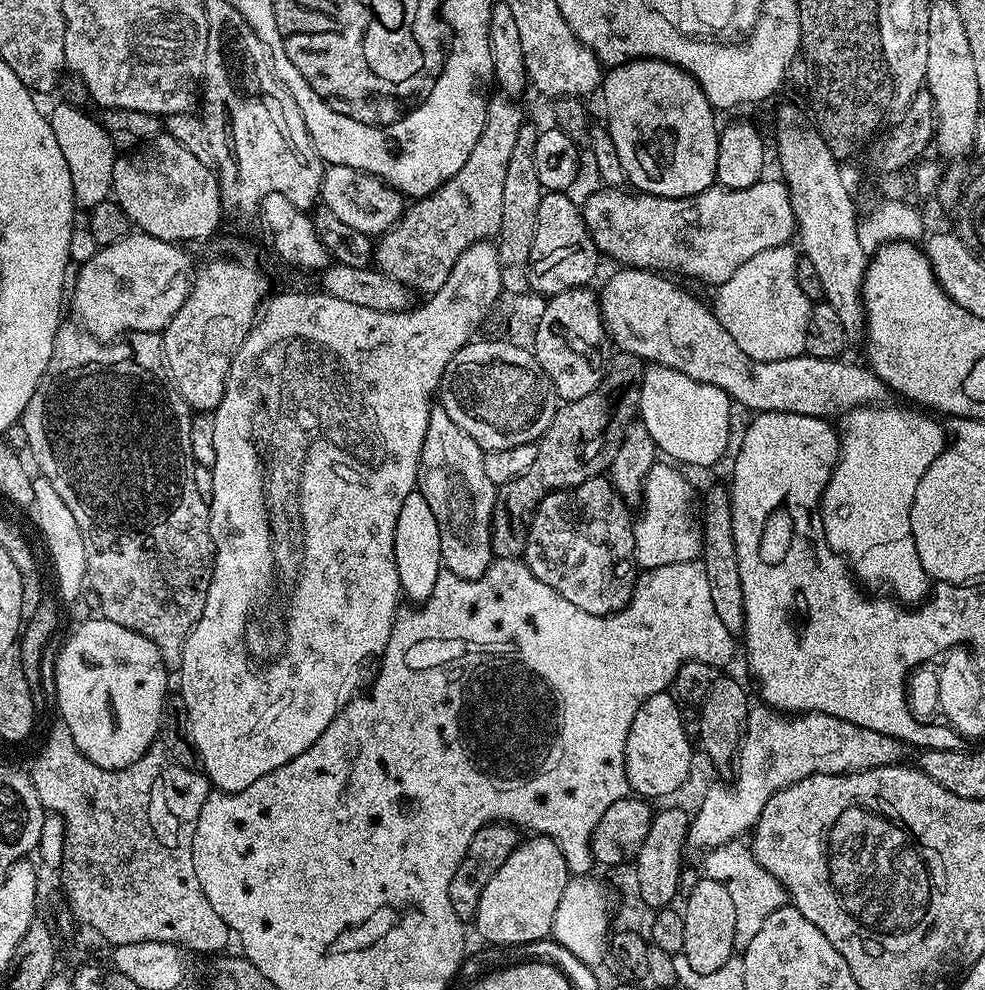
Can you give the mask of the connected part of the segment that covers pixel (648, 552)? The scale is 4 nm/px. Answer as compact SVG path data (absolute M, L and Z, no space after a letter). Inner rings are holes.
M657 462L652 465L650 474L644 479L644 490L642 493L642 505L644 504L644 509L641 510L640 520L638 516L638 523L634 528L636 534L636 545L632 551L632 558L637 569L643 570L645 568L657 568L658 566L674 566L678 562L690 562L691 560L695 560L701 555L701 529L696 526L692 528L692 484L679 471L683 472L675 463Z

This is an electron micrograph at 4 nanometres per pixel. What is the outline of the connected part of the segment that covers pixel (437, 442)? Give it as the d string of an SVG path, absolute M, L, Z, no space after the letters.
M439 406L433 407L426 426L426 438L422 442L420 455L420 475L418 477L418 490L426 498L430 510L434 513L434 522L438 522L440 535L440 558L447 571L458 574L458 578L473 580L478 578L492 564L492 511L496 502L498 485L486 478L484 465L484 449L475 447L466 434L446 414L446 410Z

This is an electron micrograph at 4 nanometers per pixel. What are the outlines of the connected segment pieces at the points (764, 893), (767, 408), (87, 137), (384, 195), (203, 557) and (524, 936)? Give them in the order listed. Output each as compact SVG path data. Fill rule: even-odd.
M740 840L724 843L703 855L705 856L703 875L712 881L726 884L730 898L734 901L734 944L738 952L742 952L750 944L766 918L774 910L785 907L790 900L785 887L753 858L751 849L742 843L744 842Z
M621 267L620 272L616 272L604 284L604 289L599 289L598 299L600 301L600 317L604 319L604 329L608 331L611 343L615 345L619 351L634 354L645 362L661 364L662 366L670 366L674 370L678 370L682 374L686 374L690 378L694 378L698 382L706 382L710 386L718 386L718 390L722 390L737 405L740 404L744 408L752 408L753 413L757 412L789 412L790 414L806 414L807 416L822 416L825 418L836 418L845 410L850 408L858 408L861 406L880 406L885 403L884 400L890 396L890 390L882 382L882 378L878 378L878 374L874 374L871 368L860 364L847 364L844 358L826 359L816 358L810 355L795 356L794 358L782 358L778 362L758 362L754 358L750 358L750 354L742 354L742 350L738 346L738 342L734 342L734 338L730 338L730 333L726 330L726 326L722 326L722 322L718 322L715 311L711 307L708 308L702 301L691 296L684 288L679 288L672 279L667 275L661 274L656 270L645 270L643 268Z
M56 104L48 116L50 126L54 130L54 138L62 149L62 158L66 158L66 166L70 166L70 182L76 195L76 203L87 210L98 206L98 202L112 196L112 179L114 178L114 162L118 149L112 145L113 137L95 116L87 116L80 108L72 104Z
M341 164L325 167L320 197L323 207L328 208L340 222L373 238L393 228L406 209L405 197L396 188L368 172Z
M75 322L61 323L60 329L56 331L50 362L34 390L34 398L30 398L22 417L28 439L27 451L32 452L33 458L36 459L36 464L40 467L39 475L45 476L50 486L58 490L62 502L70 506L70 514L74 514L78 522L86 546L88 563L86 580L100 599L98 608L99 611L100 608L104 611L101 612L103 619L118 622L118 626L150 638L150 642L158 646L162 654L162 662L170 670L179 669L186 638L198 622L198 618L202 618L202 610L206 610L206 594L210 590L212 581L212 566L216 563L216 547L212 545L212 531L208 525L210 504L205 497L204 500L200 497L200 488L196 485L198 468L190 450L192 418L193 413L187 402L182 399L179 390L172 382L172 377L168 375L168 365L164 362L164 338L160 332L129 332L123 338L105 342L91 336Z
M539 834L531 838L521 839L510 858L498 866L494 878L486 882L486 890L482 890L474 925L482 941L489 945L532 943L551 933L554 910L558 910L570 879L568 863L551 838Z

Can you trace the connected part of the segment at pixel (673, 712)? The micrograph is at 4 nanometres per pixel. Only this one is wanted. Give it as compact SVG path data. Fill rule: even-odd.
M663 691L646 698L638 714L634 714L634 722L630 722L624 758L628 787L637 797L667 798L690 774L694 744L683 729L680 710L681 705L675 695Z

